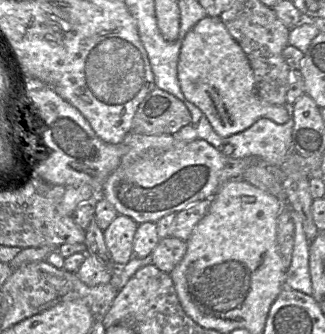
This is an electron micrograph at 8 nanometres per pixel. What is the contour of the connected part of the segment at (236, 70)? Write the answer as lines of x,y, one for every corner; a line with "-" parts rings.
204,17
186,34
180,48
177,76
186,99
203,112
215,132
221,137
229,137
242,132
260,118
268,118
277,124
284,124
289,119
288,112
283,105
272,105
259,98
249,60
220,17

